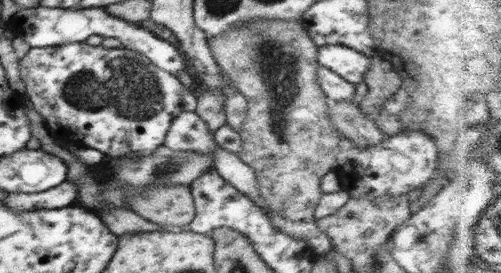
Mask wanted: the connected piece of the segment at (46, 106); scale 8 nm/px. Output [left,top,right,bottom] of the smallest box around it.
[19,42,197,157]

